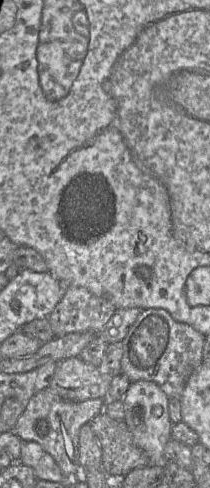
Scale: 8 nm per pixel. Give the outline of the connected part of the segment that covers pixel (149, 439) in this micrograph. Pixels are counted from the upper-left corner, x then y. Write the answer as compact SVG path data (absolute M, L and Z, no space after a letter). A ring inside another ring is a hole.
M138 380L131 383L124 399L124 422L132 433L135 444L146 454L149 465L164 467L167 463L165 446L171 438L173 423L169 416L169 397L154 382Z

